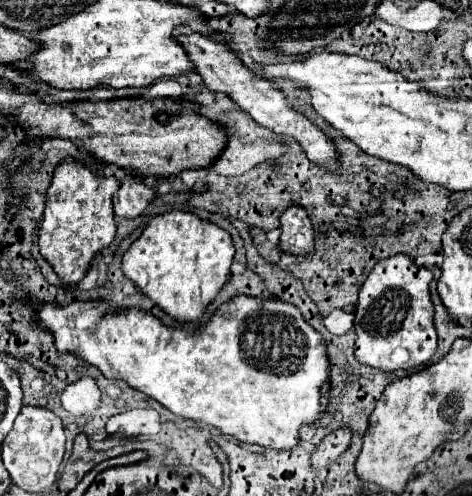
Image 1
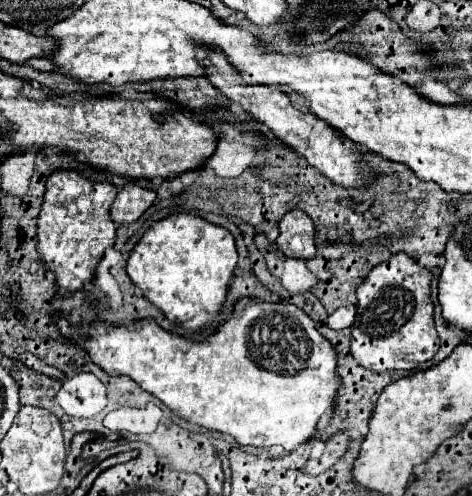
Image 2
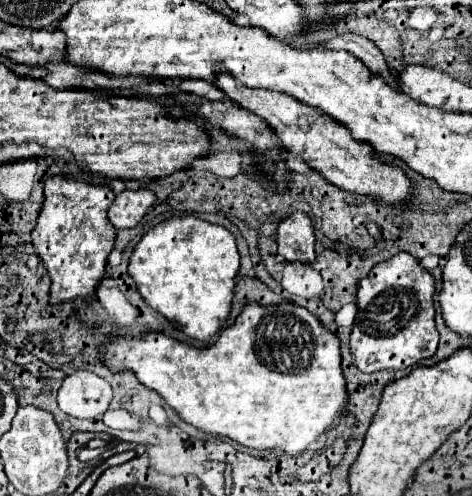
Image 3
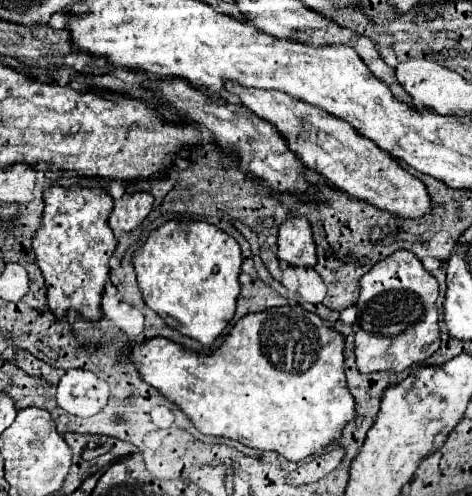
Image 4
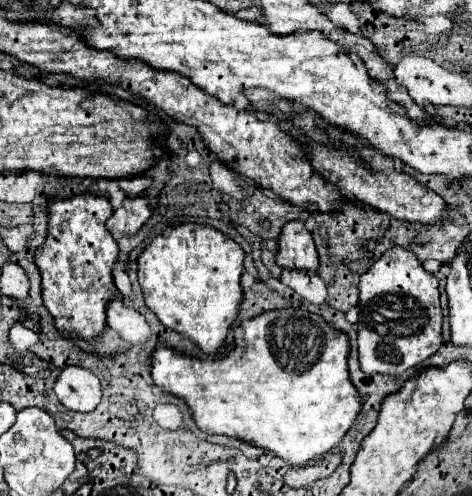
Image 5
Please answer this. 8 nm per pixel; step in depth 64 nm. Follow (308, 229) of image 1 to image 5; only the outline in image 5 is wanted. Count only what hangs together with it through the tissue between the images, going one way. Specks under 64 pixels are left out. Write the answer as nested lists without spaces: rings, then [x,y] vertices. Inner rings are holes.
[[[292,220],[282,226],[276,262],[288,270],[318,270],[318,252],[304,222]]]

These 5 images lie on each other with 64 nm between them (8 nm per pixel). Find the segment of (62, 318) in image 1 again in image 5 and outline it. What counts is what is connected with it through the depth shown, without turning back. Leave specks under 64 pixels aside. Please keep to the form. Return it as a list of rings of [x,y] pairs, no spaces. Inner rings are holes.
[[[270,310],[270,312],[264,312],[256,318],[250,318],[250,320],[244,320],[236,326],[234,330],[234,348],[230,352],[226,352],[224,356],[216,358],[216,360],[198,360],[198,358],[190,358],[186,354],[180,354],[178,350],[166,346],[164,342],[158,342],[156,344],[156,350],[152,352],[150,356],[150,374],[152,374],[152,380],[156,386],[160,386],[164,392],[176,396],[176,398],[182,398],[186,402],[186,406],[190,408],[192,412],[192,418],[196,422],[196,426],[206,432],[206,434],[224,434],[224,436],[230,436],[230,438],[238,438],[242,442],[248,442],[248,444],[254,444],[258,448],[264,448],[268,452],[274,452],[276,456],[280,456],[282,460],[286,460],[288,464],[304,464],[308,460],[314,460],[314,458],[320,458],[322,454],[326,454],[330,448],[334,448],[342,436],[348,432],[348,428],[354,424],[358,412],[360,412],[360,396],[354,388],[354,384],[348,380],[348,348],[350,348],[350,342],[348,342],[348,336],[336,328],[332,328],[322,316],[318,314],[312,314],[308,310]]]

